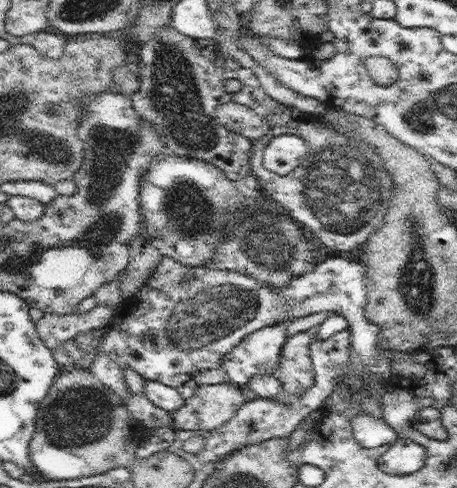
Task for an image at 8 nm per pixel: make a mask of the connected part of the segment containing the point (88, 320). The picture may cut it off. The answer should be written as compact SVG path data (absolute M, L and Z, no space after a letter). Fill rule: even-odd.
M99 303L88 313L44 314L35 323L35 327L39 338L53 352L65 341L74 339L79 333L105 327L112 316L113 309Z

